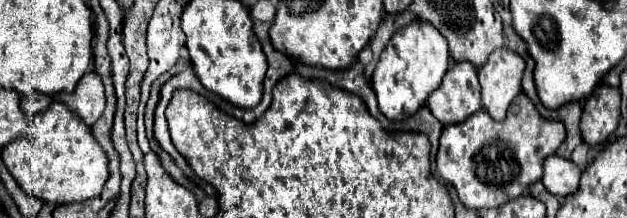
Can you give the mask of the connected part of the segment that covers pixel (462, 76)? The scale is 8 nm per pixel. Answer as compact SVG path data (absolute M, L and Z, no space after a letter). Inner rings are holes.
M463 61L455 63L443 77L443 83L427 99L429 111L443 123L459 123L481 109L477 69Z

